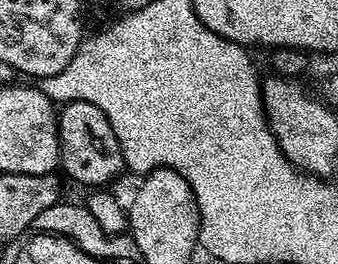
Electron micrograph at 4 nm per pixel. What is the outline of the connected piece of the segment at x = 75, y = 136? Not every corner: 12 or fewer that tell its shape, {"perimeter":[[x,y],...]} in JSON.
{"perimeter":[[90,101],[59,108],[60,166],[84,189],[125,174],[110,121]]}

